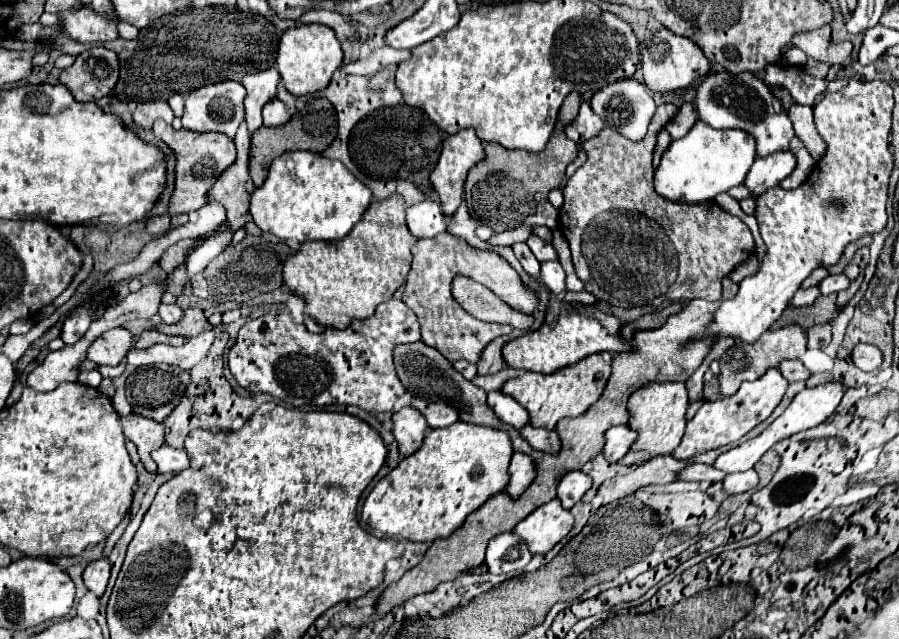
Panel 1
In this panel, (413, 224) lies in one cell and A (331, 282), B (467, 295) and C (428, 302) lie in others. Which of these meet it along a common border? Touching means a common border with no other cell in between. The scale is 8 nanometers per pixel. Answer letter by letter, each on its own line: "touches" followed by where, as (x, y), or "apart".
A: touches (407, 225)
B: apart
C: touches (431, 236)

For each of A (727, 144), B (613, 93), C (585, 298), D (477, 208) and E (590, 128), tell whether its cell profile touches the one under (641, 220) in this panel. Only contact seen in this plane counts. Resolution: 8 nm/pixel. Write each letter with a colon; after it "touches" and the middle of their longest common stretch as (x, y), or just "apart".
A: touches (672, 200)
B: touches (626, 136)
C: touches (591, 294)
D: touches (558, 218)
E: touches (592, 136)

